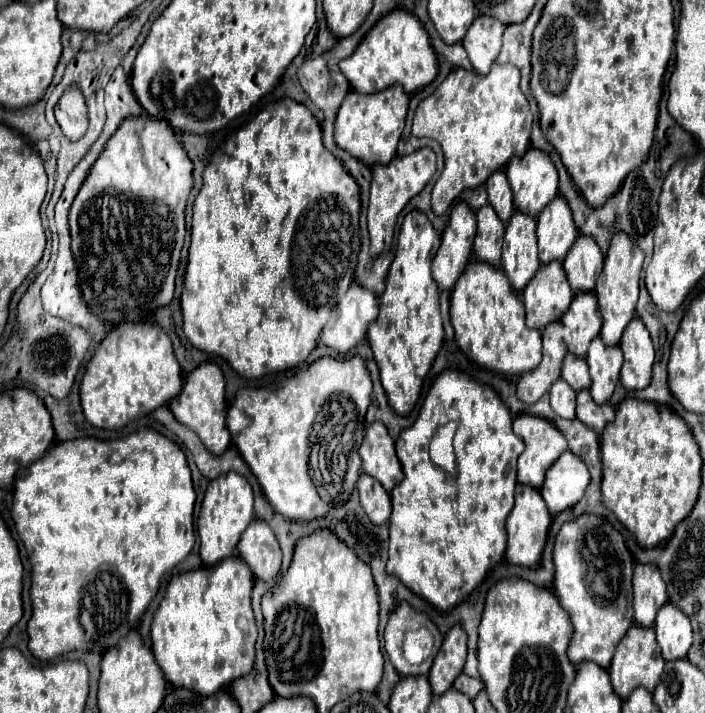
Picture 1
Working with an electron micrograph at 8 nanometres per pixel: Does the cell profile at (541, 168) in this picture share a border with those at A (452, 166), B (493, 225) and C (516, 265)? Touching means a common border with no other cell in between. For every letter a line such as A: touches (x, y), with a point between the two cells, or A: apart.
A: touches (517, 157)
B: apart
C: touches (526, 213)

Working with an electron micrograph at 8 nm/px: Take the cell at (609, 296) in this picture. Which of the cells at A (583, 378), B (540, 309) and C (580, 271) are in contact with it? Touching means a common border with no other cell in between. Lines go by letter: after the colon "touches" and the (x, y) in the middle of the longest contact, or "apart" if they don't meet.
A: apart
B: apart
C: touches (600, 273)

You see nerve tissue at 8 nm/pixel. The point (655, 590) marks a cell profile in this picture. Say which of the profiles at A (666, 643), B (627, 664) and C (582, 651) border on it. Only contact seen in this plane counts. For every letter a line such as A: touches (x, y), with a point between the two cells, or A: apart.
A: touches (657, 611)
B: touches (643, 625)
C: touches (631, 593)

